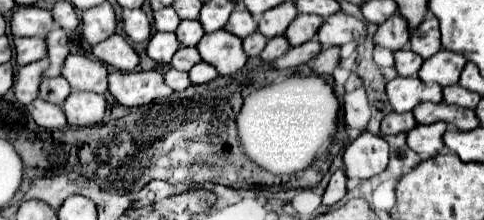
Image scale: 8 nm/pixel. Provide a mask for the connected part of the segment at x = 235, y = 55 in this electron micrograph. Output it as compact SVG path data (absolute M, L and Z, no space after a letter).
M217 30L205 34L203 40L197 44L197 50L203 62L209 62L217 68L219 74L235 74L247 62L247 54L243 54L243 40L235 38L235 34L227 30Z

